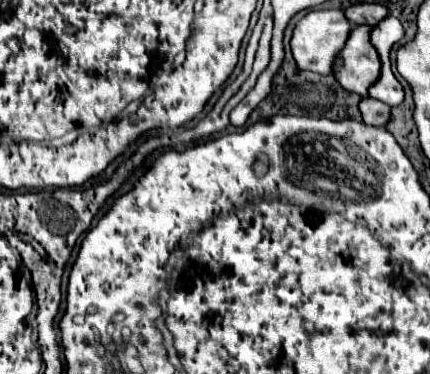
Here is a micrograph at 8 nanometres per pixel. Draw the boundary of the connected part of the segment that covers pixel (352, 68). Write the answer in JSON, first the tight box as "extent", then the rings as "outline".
{"extent":[332,25,380,97],"outline":[[[354,25],[346,39],[344,49],[332,63],[336,81],[352,93],[366,97],[366,91],[374,79],[378,79],[380,59],[370,43],[370,27]]]}

